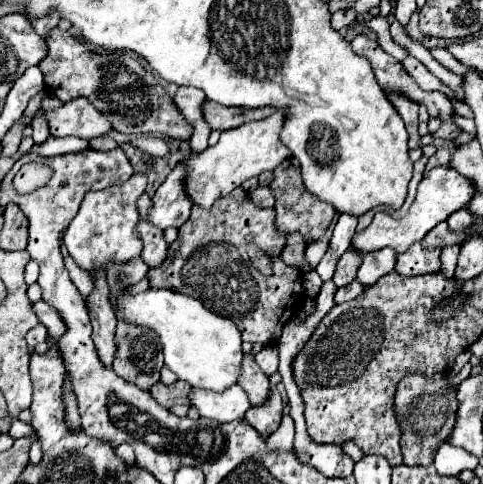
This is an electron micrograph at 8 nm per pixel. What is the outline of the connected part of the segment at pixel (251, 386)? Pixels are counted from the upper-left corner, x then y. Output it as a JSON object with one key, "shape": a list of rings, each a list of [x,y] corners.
{"shape":[[[245,354],[241,362],[241,374],[237,378],[237,384],[247,392],[251,404],[263,404],[269,396],[269,378],[263,374],[263,370],[255,364],[253,354]]]}

